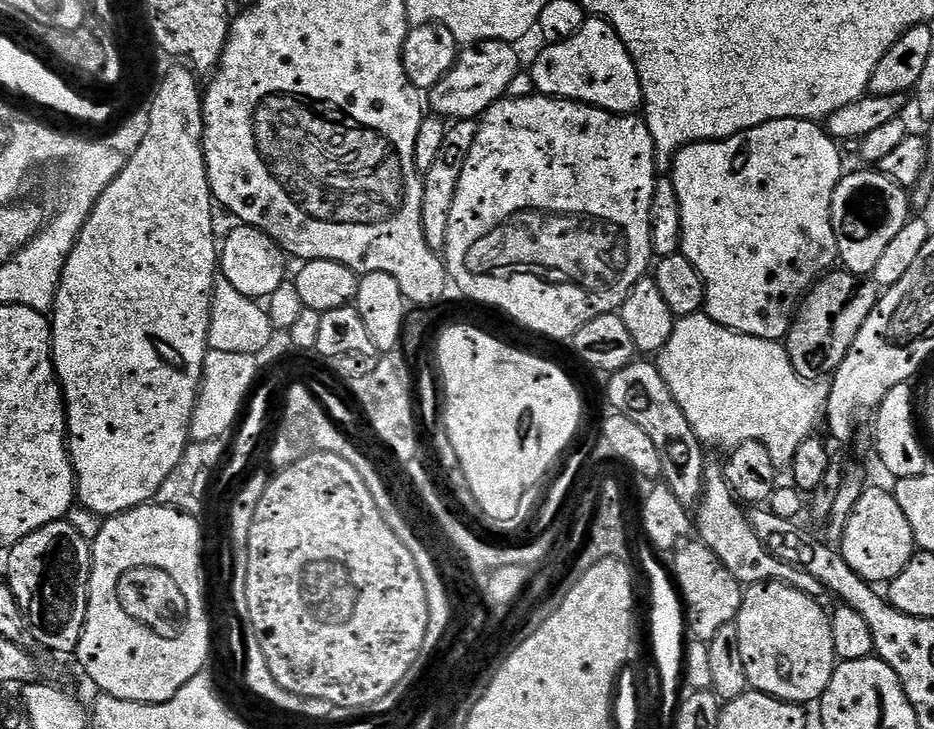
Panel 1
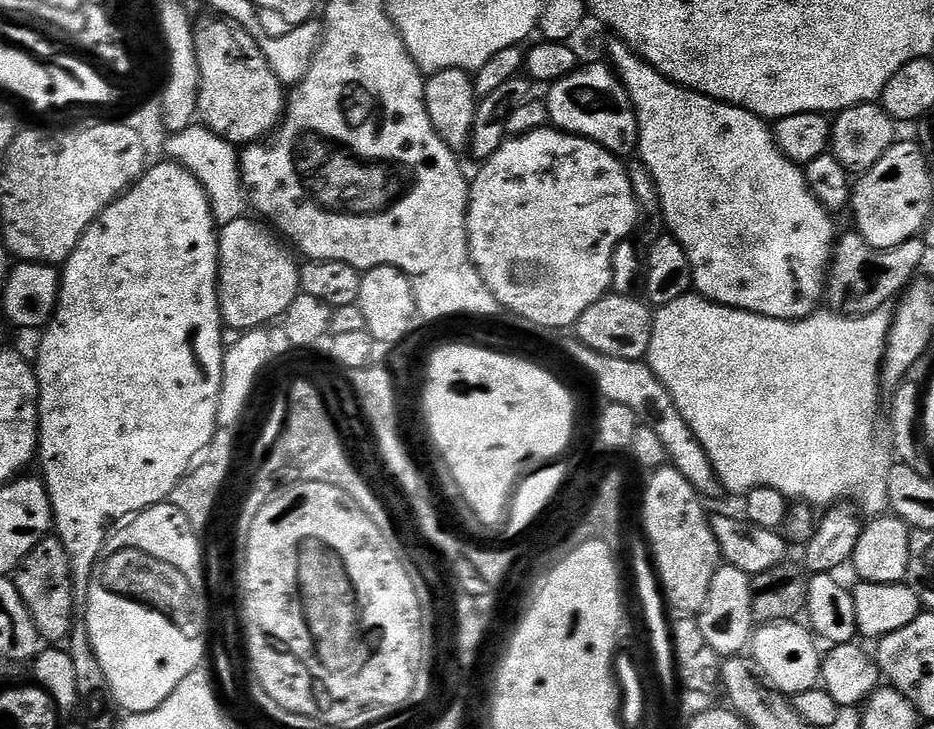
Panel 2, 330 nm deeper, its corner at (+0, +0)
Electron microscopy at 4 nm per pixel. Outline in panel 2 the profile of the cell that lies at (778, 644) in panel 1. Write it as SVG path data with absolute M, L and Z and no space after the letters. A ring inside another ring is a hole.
M803 623L766 624L755 629L750 656L759 675L771 687L795 698L799 692L815 688L821 683L822 652L816 649L816 644L818 645L817 637Z

